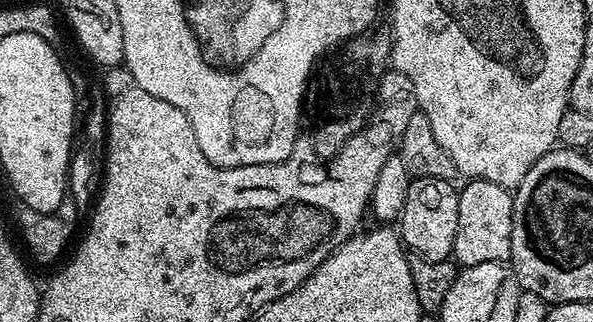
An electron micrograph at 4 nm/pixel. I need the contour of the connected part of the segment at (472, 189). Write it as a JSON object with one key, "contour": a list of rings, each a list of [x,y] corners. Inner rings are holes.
{"contour":[[[470,180],[466,185],[461,185],[458,193],[458,221],[453,259],[462,268],[480,266],[480,262],[501,264],[509,261],[513,217],[514,198],[511,189],[496,186],[496,182],[487,180]]]}

